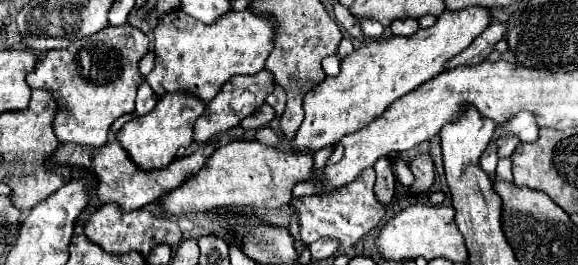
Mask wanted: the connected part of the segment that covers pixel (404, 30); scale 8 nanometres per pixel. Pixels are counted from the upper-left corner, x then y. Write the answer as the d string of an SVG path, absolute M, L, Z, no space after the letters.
M401 18L391 24L391 32L395 36L411 36L419 30L419 22L415 18Z

